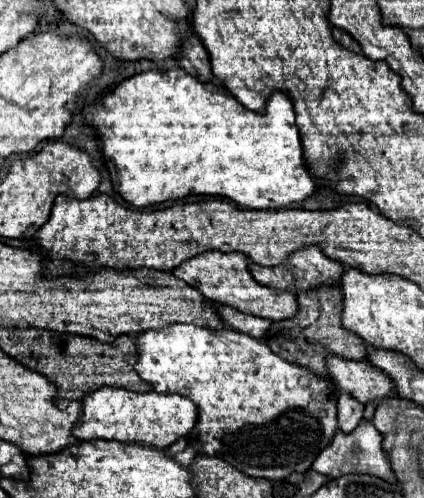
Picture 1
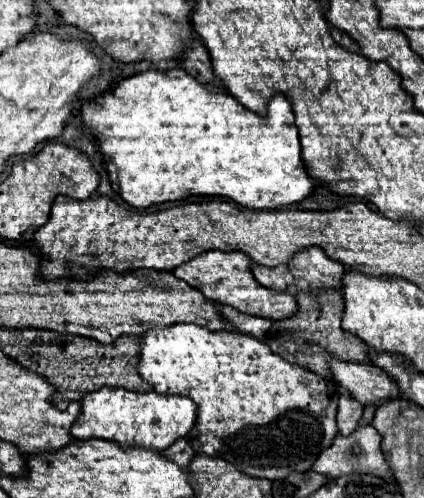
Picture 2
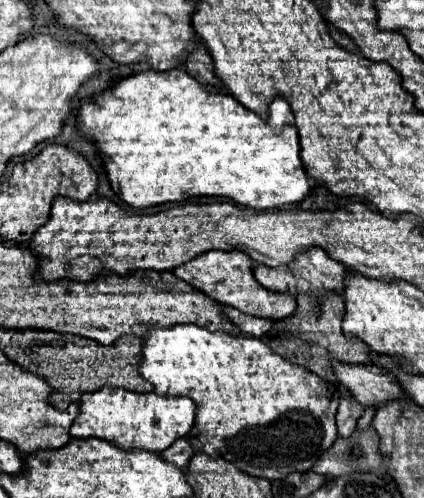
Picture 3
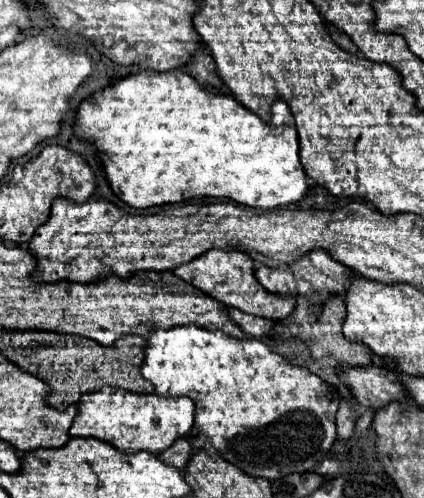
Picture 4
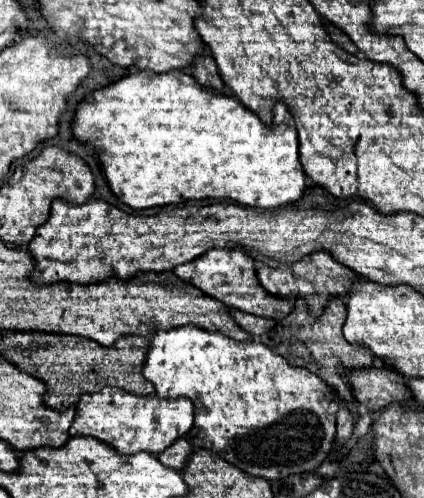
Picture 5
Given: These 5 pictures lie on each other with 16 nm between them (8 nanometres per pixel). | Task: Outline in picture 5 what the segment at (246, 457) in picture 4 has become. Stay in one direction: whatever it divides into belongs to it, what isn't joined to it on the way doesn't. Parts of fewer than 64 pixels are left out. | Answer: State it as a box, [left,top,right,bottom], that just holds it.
[144,326,340,480]

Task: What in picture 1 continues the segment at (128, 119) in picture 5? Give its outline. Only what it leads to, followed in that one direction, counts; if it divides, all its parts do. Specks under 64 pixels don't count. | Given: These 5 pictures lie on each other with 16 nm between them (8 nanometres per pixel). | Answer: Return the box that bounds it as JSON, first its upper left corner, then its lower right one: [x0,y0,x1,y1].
[82,66,316,210]

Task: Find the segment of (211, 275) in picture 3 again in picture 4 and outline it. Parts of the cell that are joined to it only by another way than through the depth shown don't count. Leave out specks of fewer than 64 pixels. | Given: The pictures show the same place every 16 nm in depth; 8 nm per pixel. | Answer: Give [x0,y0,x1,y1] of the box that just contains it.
[174,250,296,320]

